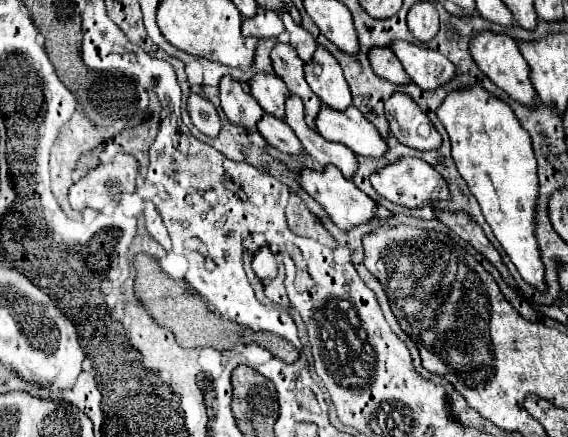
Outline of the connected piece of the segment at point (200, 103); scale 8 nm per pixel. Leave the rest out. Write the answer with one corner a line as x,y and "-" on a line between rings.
191,94
189,96
189,102
187,102
187,112
195,124
195,128
207,136
217,136
219,134
219,116
217,116
217,110
215,106
205,100
203,96
197,96
197,94

